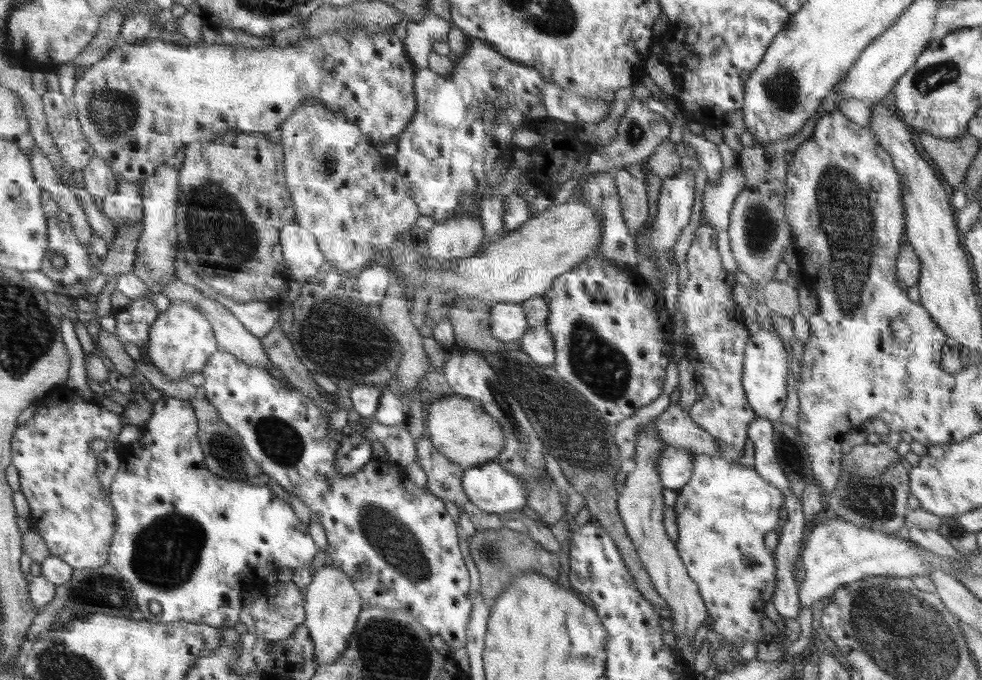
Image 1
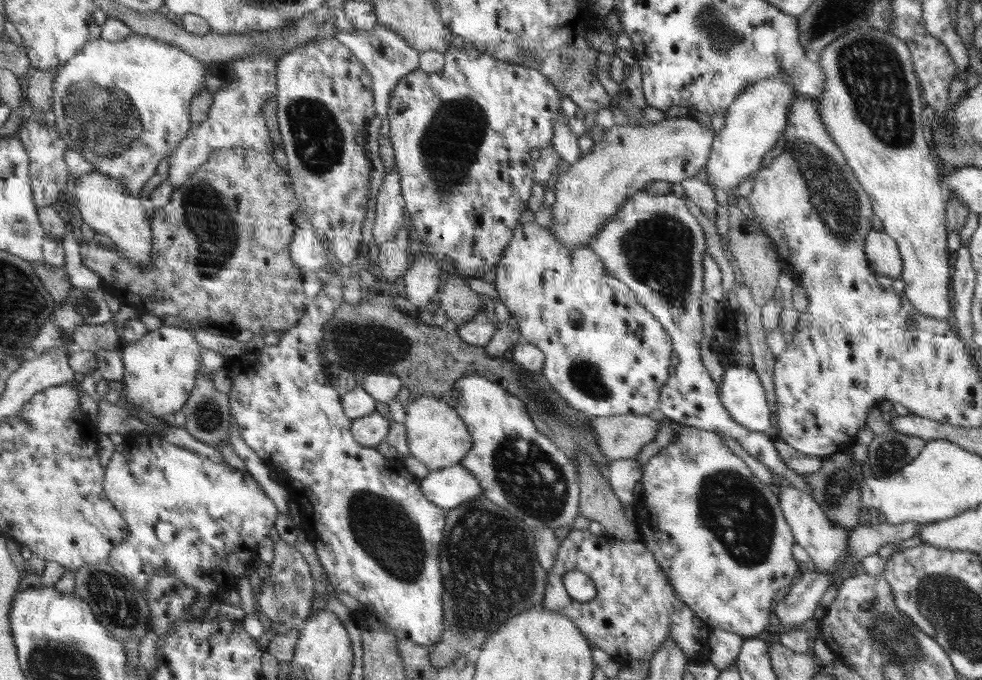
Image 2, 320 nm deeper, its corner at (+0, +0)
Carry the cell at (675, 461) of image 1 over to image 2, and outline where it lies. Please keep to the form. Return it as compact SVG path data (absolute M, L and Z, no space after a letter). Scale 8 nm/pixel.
M636 457L612 461L606 473L610 488L619 501L624 507L631 508L634 504L632 492L643 475L643 468L638 466Z

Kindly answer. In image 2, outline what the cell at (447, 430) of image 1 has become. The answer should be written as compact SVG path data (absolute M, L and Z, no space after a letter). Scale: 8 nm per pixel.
M421 396L410 400L406 404L403 425L406 427L409 454L423 462L430 471L458 465L473 448L473 437L464 419L446 404L446 396Z

